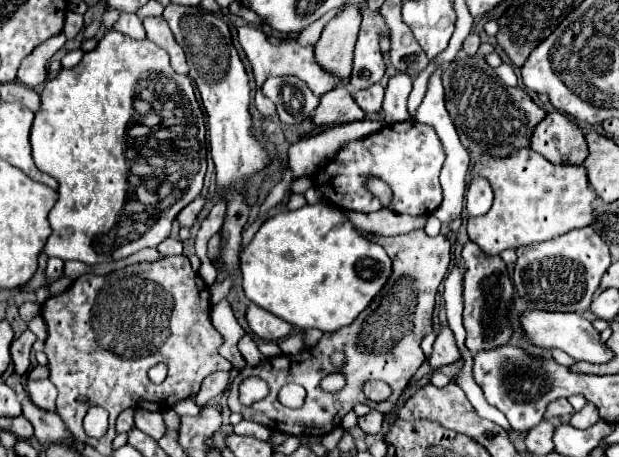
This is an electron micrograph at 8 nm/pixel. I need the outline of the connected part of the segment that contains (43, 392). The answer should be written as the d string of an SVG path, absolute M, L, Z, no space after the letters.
M39 379L39 381L29 381L27 383L27 393L35 401L35 405L45 407L45 411L55 411L55 399L57 391L55 385L49 379Z

